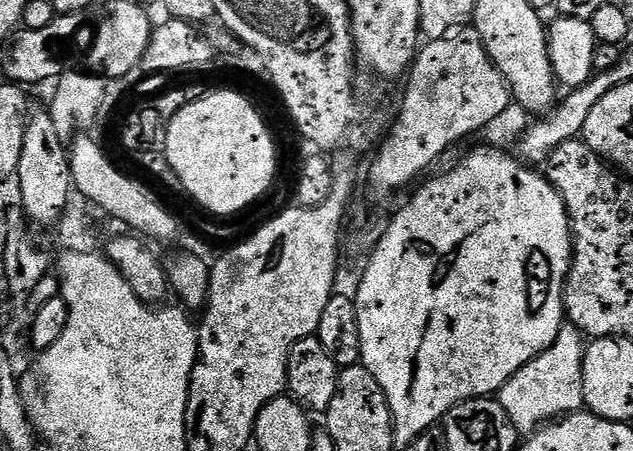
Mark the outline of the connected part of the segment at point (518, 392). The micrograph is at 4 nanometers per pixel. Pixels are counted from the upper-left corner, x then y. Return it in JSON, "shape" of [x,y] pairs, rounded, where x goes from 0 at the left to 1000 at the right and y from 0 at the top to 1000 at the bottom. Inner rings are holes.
{"shape":[[[897,714],[888,718],[877,758],[858,785],[852,785],[833,812],[826,812],[791,860],[788,885],[795,909],[801,909],[801,927],[814,942],[818,960],[840,962],[850,949],[885,927],[899,922],[904,914],[916,914],[924,905],[924,876],[921,874],[921,794],[927,754],[921,738]]]}

